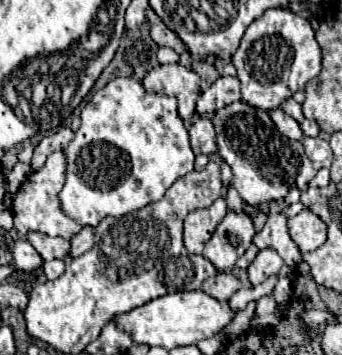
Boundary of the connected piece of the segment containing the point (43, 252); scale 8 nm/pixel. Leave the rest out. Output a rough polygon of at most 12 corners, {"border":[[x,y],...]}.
{"border":[[27,233],[43,261],[65,259],[69,241],[45,233]]}

